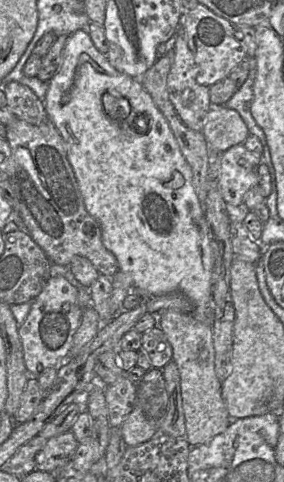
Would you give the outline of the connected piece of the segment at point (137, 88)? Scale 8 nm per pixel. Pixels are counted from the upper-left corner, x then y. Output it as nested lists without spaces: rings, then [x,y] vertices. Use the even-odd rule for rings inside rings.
[[[81,29],[68,36],[61,66],[48,82],[44,106],[63,139],[85,208],[98,222],[102,243],[116,257],[118,271],[132,277],[134,288],[143,289],[152,296],[182,293],[194,305],[192,315],[197,320],[213,325],[214,255],[203,206],[194,190],[189,164],[181,154],[165,117],[141,83],[116,70],[106,55],[95,47],[88,32]],[[105,93],[124,98],[115,101],[112,107],[107,107],[107,114],[102,105]],[[127,104],[130,113],[125,120],[112,118],[112,115],[123,113]],[[140,115],[148,118],[148,128],[133,123]]]

